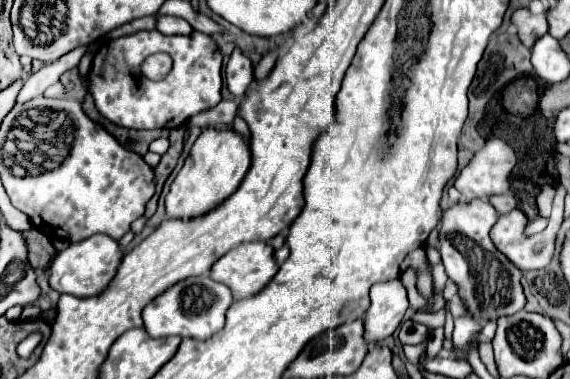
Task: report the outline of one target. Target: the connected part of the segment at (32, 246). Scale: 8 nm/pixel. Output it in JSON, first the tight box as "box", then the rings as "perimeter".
{"box":[22,228,56,270],"perimeter":[[[36,228],[22,232],[22,236],[26,240],[30,260],[34,260],[34,270],[48,270],[52,260],[56,258],[56,250],[54,250],[50,238],[46,234],[38,232]]]}

